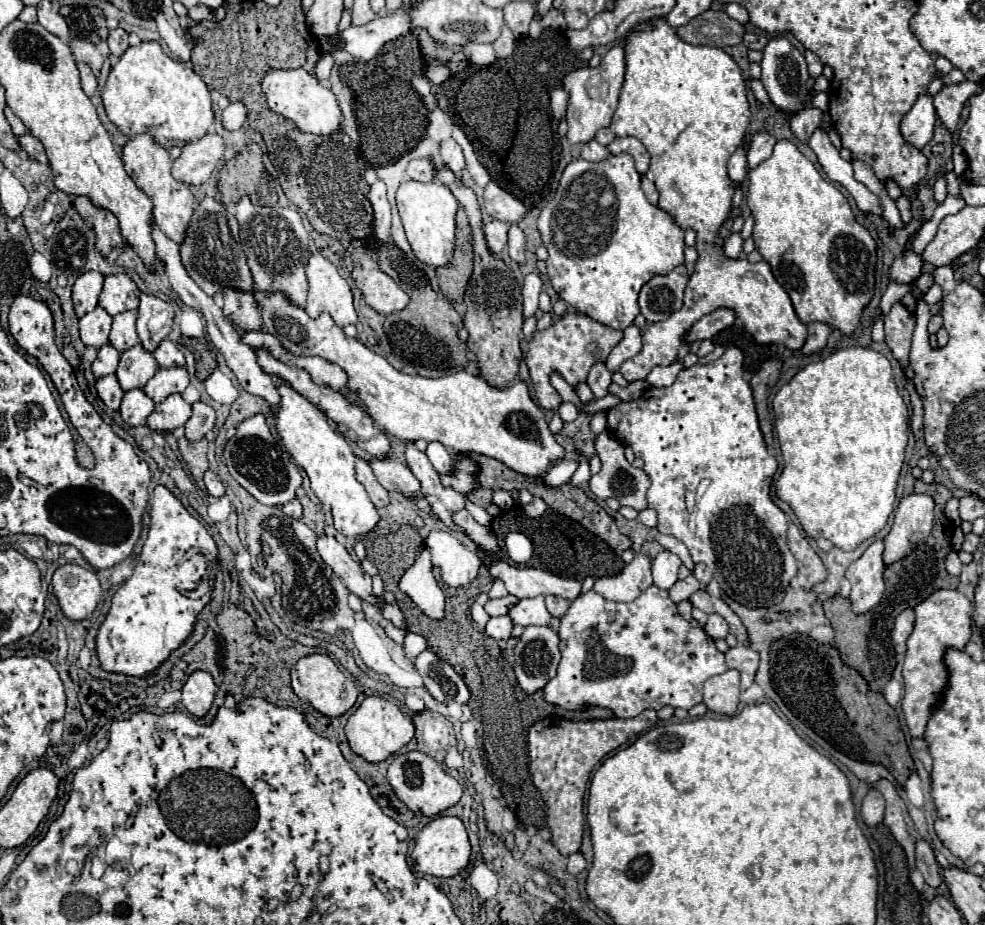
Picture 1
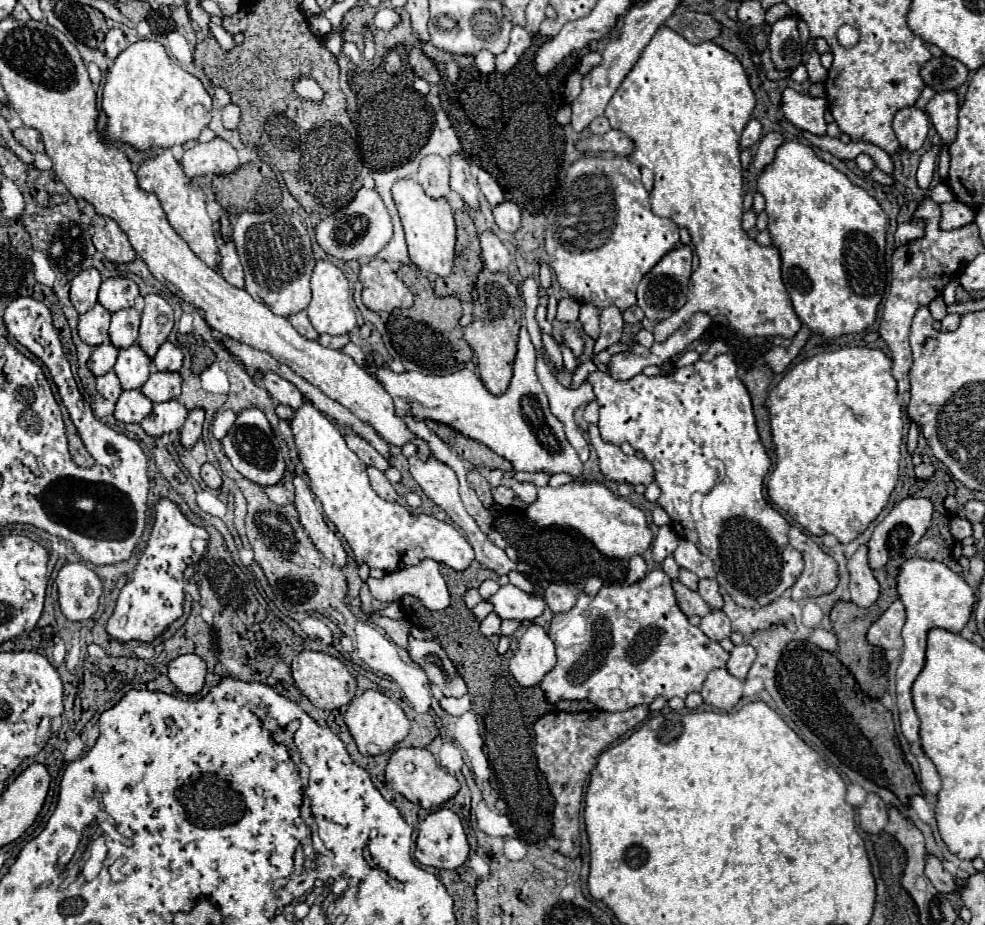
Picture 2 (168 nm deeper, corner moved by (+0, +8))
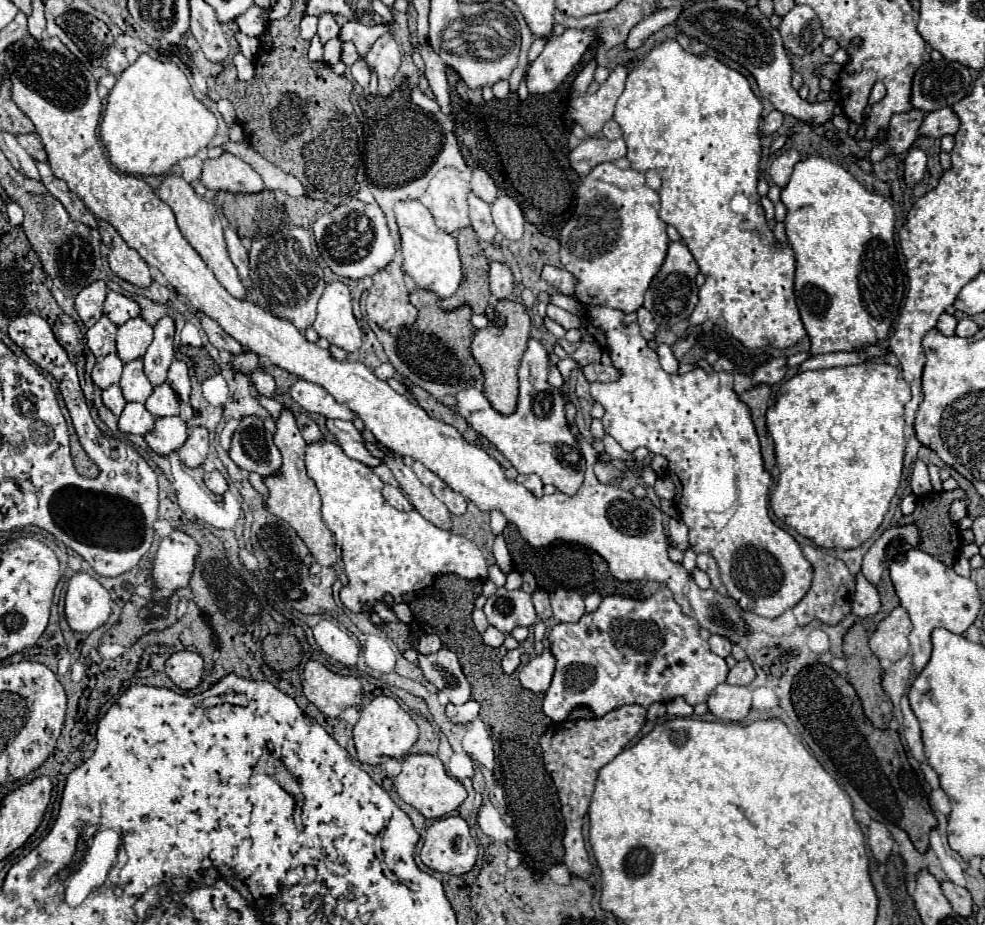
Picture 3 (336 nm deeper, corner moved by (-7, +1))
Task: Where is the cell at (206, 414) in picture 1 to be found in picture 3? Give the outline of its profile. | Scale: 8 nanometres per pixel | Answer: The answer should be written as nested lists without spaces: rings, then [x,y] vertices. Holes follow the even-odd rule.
[[[191,427],[185,445],[179,449],[179,457],[187,467],[199,467],[199,465],[203,465],[203,461],[207,457],[207,447],[209,447],[207,429]]]

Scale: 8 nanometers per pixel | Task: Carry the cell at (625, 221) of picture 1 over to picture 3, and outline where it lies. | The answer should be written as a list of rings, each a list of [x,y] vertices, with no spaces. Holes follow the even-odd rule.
[[[601,163],[583,177],[577,187],[577,205],[573,217],[561,229],[561,265],[577,279],[575,299],[585,307],[611,307],[633,313],[643,305],[643,295],[663,265],[667,255],[667,223],[659,219],[659,195],[645,185],[645,175],[635,169],[617,169],[613,163]]]

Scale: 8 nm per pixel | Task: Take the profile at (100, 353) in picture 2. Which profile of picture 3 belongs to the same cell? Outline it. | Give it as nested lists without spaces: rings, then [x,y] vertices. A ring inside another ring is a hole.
[[[111,353],[111,355],[105,355],[97,361],[97,365],[93,367],[91,377],[93,377],[93,383],[99,389],[107,389],[109,385],[119,383],[121,371],[123,371],[123,361],[119,359],[117,353]]]

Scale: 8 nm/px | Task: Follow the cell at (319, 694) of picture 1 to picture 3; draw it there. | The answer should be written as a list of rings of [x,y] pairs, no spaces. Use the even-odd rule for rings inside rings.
[[[319,661],[305,665],[301,683],[305,697],[327,717],[339,717],[347,707],[363,701],[363,689],[355,677],[337,675]]]

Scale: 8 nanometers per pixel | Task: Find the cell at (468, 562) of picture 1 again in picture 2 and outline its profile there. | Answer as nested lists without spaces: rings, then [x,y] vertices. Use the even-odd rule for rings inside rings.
[[[306,400],[294,414],[290,426],[312,492],[320,500],[326,518],[350,544],[358,566],[368,564],[368,568],[380,568],[388,574],[416,566],[424,558],[434,558],[458,572],[470,566],[474,550],[452,524],[440,522],[434,516],[412,514],[406,506],[386,502],[372,490],[366,474],[368,466],[346,446],[338,428],[314,404]]]

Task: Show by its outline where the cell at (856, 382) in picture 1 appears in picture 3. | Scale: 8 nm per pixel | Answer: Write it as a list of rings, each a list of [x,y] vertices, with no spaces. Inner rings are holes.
[[[863,361],[859,365],[849,365],[849,367],[833,367],[833,369],[819,369],[819,371],[803,371],[797,373],[793,379],[785,381],[779,387],[776,401],[773,407],[767,411],[767,429],[775,441],[775,459],[779,465],[779,481],[775,491],[771,493],[771,509],[773,513],[787,525],[793,527],[797,533],[809,537],[815,545],[825,547],[825,549],[855,549],[863,541],[867,541],[877,527],[881,525],[885,513],[889,511],[889,503],[893,495],[899,489],[901,483],[901,473],[903,473],[903,455],[905,455],[905,415],[903,407],[911,399],[911,389],[907,387],[901,369],[887,365],[887,363],[877,363],[877,361]]]

